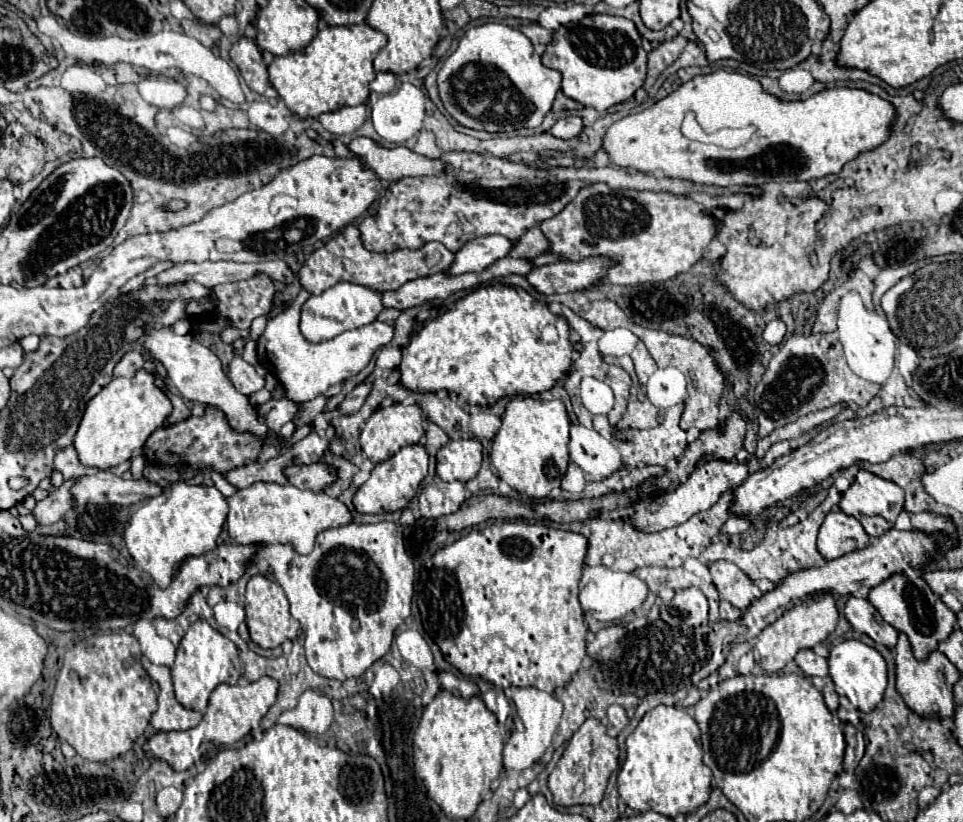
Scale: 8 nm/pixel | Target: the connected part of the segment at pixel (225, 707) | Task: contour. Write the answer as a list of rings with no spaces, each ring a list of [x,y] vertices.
[[[262,677],[256,683],[248,683],[244,687],[240,685],[218,685],[214,693],[210,693],[210,701],[206,705],[204,717],[198,723],[198,727],[186,729],[186,731],[158,731],[154,733],[144,745],[142,751],[146,757],[156,757],[166,761],[174,771],[186,771],[190,769],[200,757],[204,756],[212,746],[232,745],[240,741],[244,735],[248,735],[252,729],[258,727],[260,719],[266,715],[266,711],[272,707],[278,695],[278,683],[270,677]]]

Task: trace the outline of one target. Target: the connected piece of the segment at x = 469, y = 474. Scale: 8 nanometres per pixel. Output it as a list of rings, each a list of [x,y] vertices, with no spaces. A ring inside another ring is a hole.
[[[476,439],[448,441],[436,453],[436,473],[442,481],[466,483],[476,477],[482,463],[482,445]]]

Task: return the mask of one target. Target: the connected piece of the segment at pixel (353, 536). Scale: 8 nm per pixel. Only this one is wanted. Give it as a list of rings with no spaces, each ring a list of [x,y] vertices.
[[[393,522],[350,523],[346,527],[320,531],[310,555],[298,555],[290,545],[268,545],[254,556],[252,563],[255,566],[257,557],[264,557],[264,561],[272,567],[278,585],[290,601],[292,617],[304,623],[306,661],[312,671],[322,677],[338,681],[360,677],[374,661],[388,653],[396,627],[411,615],[416,571],[404,545],[402,529]]]

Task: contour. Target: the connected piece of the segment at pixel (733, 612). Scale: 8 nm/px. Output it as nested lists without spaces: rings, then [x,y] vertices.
[[[720,601],[720,617],[726,621],[734,621],[736,617],[740,617],[740,609],[736,609],[734,605],[730,605],[728,601]]]

